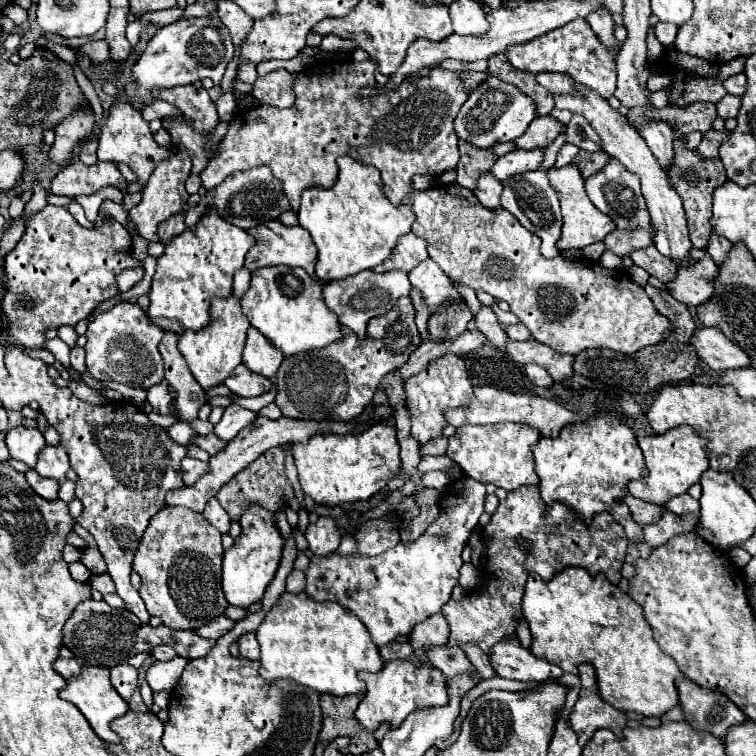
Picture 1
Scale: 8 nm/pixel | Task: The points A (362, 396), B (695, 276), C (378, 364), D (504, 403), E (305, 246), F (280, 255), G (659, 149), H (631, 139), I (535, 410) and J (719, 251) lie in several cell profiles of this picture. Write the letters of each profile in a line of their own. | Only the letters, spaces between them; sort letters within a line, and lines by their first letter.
A C
B
D I
E F
G
H
J

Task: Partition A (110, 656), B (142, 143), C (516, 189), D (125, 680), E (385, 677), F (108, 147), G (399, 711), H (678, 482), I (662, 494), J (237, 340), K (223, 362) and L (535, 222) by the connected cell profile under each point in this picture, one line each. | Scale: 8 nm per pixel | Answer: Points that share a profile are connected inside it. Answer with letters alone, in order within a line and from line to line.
A
B F
C L
D
E G
H I
J K

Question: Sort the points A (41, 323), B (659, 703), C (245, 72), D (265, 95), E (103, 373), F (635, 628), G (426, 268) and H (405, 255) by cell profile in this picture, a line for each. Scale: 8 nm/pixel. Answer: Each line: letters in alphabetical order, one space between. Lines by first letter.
A
B F
C
D
E
G
H

